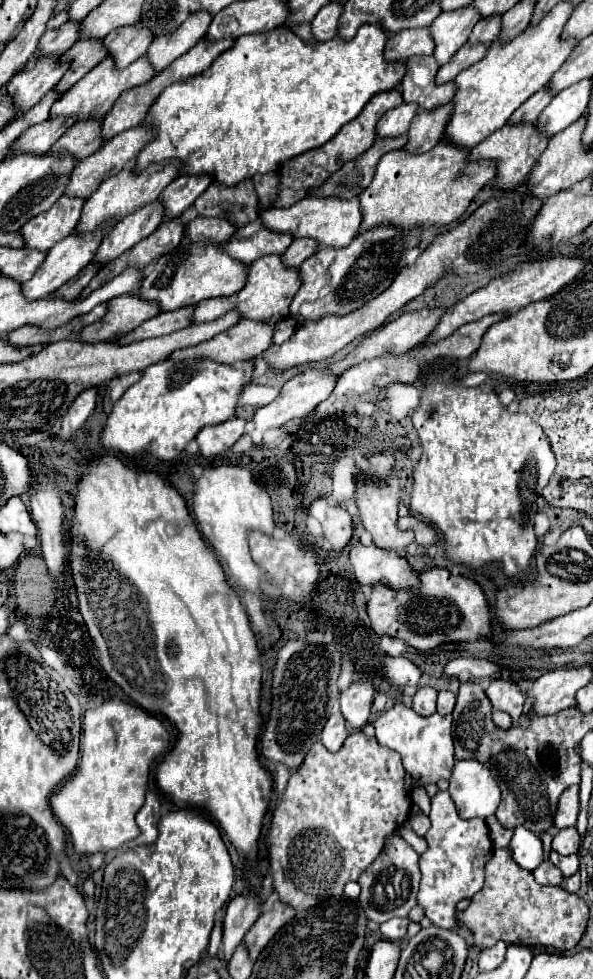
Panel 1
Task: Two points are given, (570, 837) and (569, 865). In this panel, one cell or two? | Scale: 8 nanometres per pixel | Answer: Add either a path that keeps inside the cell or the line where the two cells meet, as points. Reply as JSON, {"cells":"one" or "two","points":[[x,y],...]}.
{"cells":"two","points":[[553,851],[558,852],[558,854],[561,854],[562,856],[578,854]]}

